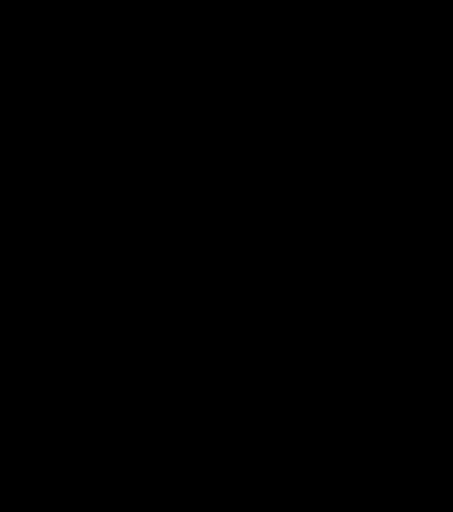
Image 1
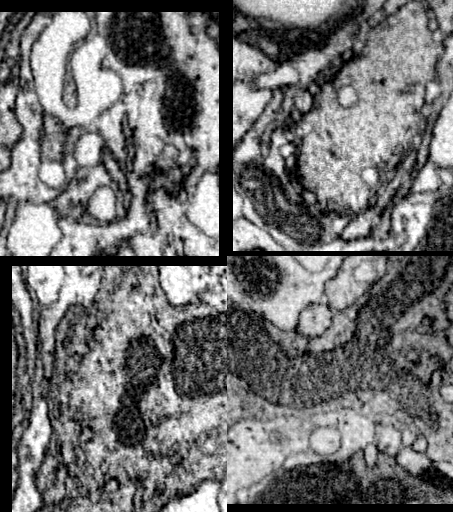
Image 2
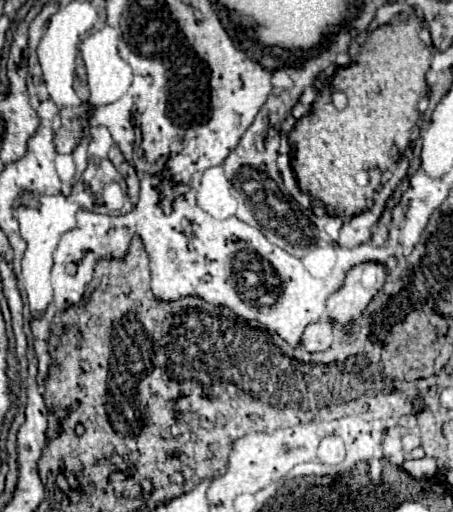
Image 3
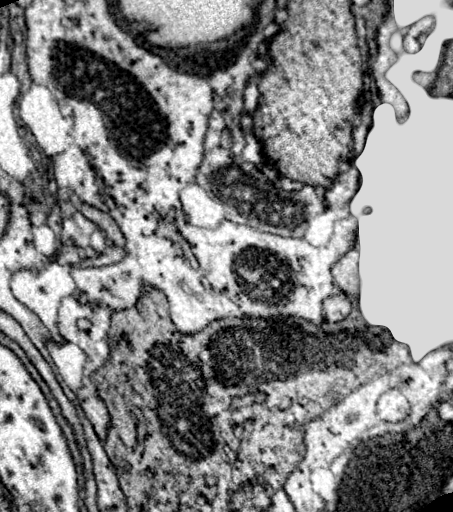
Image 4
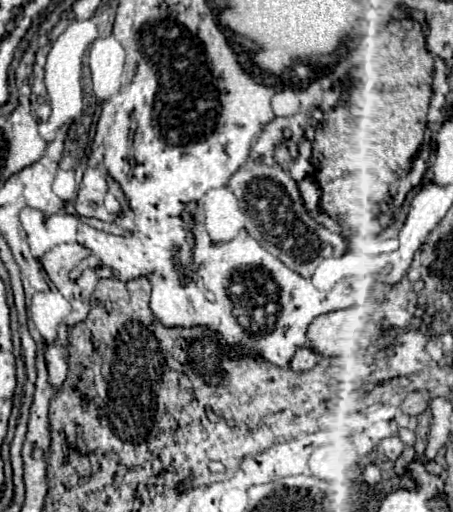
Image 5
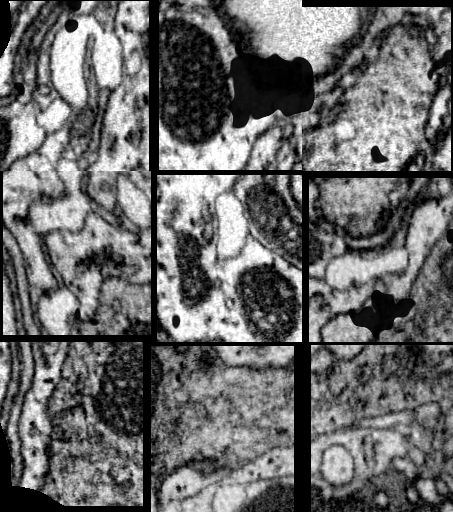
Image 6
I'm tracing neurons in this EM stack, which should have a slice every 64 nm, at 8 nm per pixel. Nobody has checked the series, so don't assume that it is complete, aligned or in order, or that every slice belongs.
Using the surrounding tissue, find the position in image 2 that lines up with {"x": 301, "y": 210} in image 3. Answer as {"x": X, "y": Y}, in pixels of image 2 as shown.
{"x": 308, "y": 211}

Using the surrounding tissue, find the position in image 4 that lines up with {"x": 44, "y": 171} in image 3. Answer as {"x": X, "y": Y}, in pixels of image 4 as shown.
{"x": 22, "y": 244}

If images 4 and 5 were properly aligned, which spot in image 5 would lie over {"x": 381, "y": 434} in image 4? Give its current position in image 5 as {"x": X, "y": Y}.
{"x": 303, "y": 482}

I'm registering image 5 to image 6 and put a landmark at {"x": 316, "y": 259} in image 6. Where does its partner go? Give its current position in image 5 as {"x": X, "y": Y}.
{"x": 312, "y": 259}

